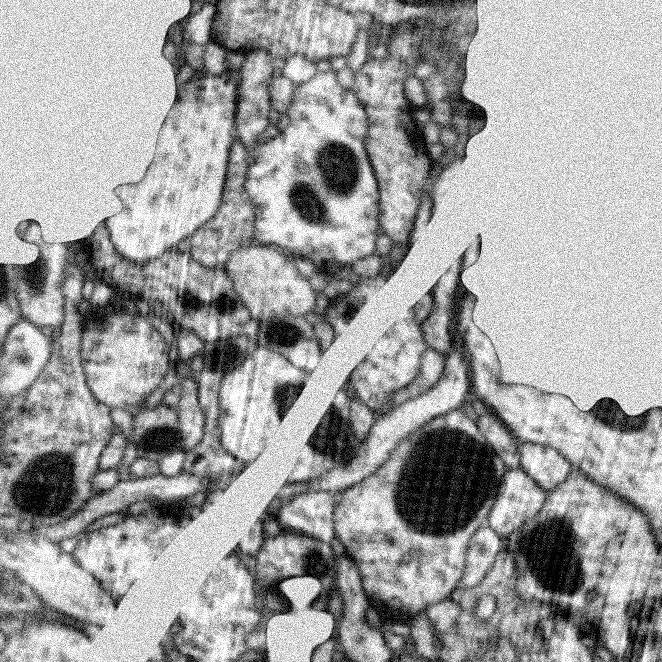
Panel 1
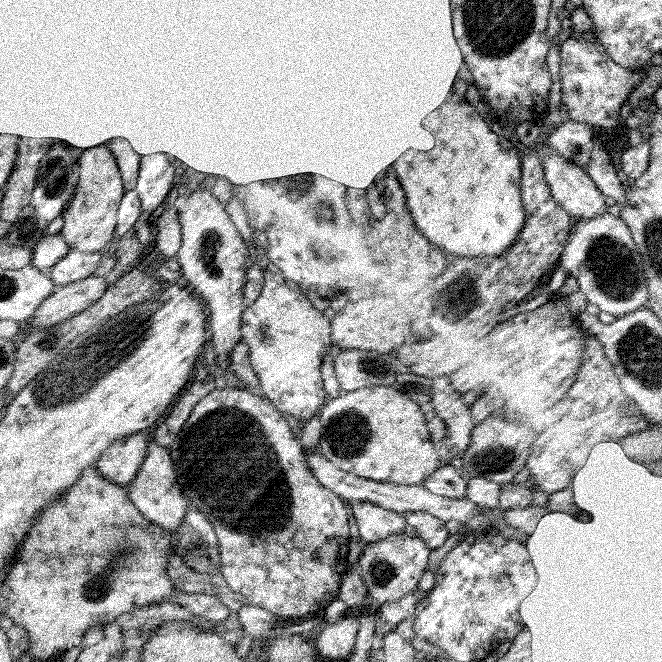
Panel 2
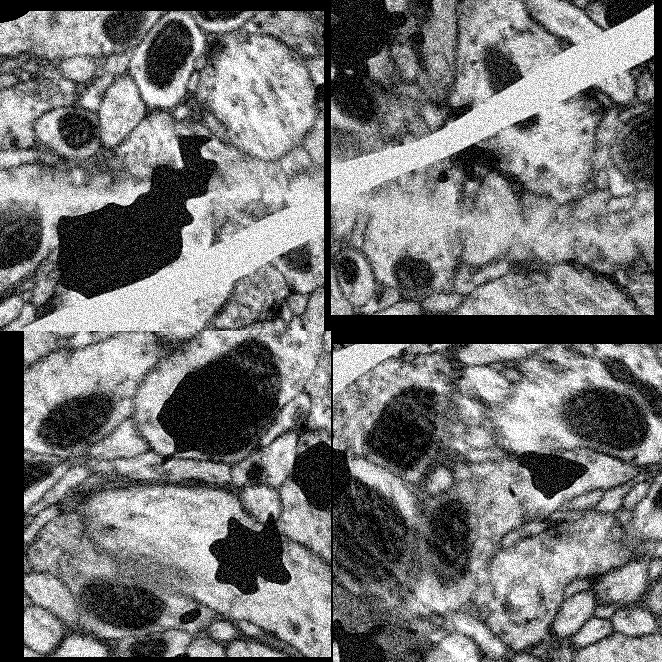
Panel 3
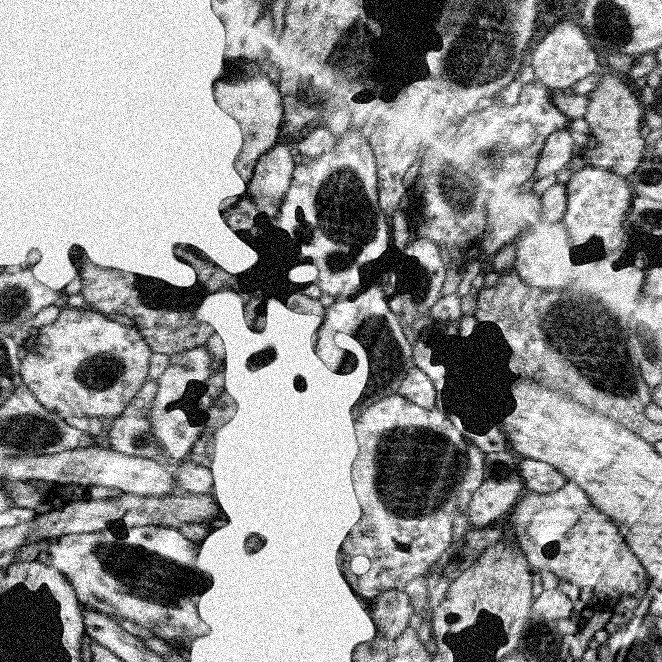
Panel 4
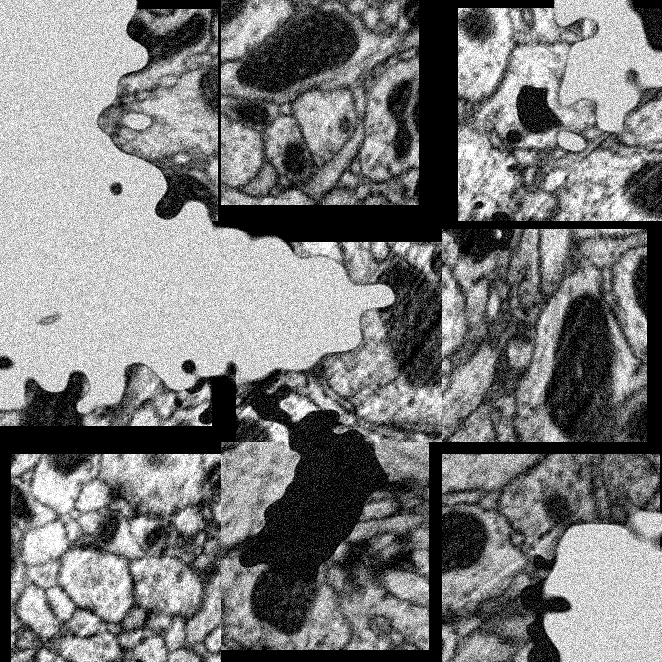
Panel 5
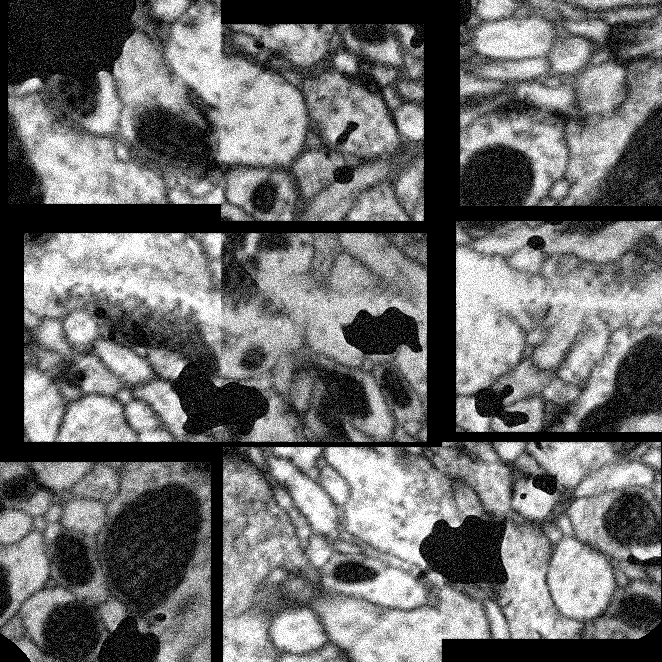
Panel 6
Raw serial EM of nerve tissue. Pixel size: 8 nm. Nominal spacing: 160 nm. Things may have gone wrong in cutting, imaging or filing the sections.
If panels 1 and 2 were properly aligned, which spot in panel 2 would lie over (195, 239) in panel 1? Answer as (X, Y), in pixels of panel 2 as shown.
(434, 265)

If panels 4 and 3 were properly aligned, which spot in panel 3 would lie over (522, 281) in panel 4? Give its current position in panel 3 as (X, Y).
(40, 561)

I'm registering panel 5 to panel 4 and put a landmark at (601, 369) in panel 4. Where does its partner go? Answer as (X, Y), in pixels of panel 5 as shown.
(405, 307)

